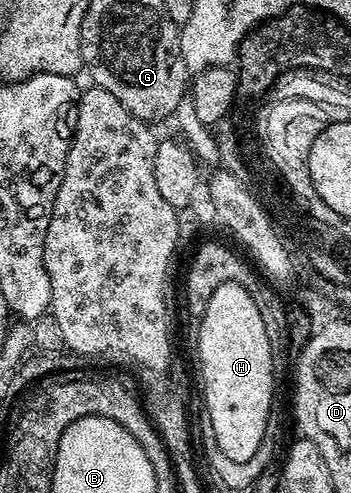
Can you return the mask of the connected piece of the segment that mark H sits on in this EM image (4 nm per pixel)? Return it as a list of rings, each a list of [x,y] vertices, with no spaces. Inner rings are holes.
[[[226,282],[222,286],[218,286],[218,290],[214,290],[214,294],[210,294],[210,302],[206,306],[203,316],[199,317],[198,324],[200,324],[200,337],[196,340],[196,348],[200,351],[200,376],[204,379],[204,404],[208,407],[208,424],[212,427],[213,436],[211,439],[222,449],[222,454],[226,454],[226,458],[230,458],[233,466],[248,463],[251,465],[265,447],[264,435],[268,432],[268,419],[272,416],[272,374],[274,374],[274,367],[270,338],[266,338],[266,326],[262,322],[262,314],[258,314],[258,306],[248,291],[234,282]]]

